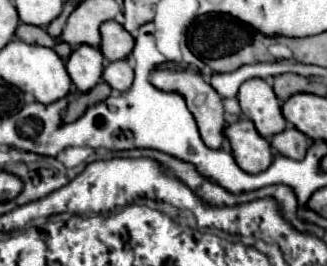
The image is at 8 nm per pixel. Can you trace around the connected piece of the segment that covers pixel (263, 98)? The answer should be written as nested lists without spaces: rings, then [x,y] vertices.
[[[251,78],[241,84],[237,94],[239,106],[247,118],[253,120],[257,132],[265,138],[271,138],[285,130],[287,122],[281,114],[281,104],[273,92],[273,88],[261,80]]]

